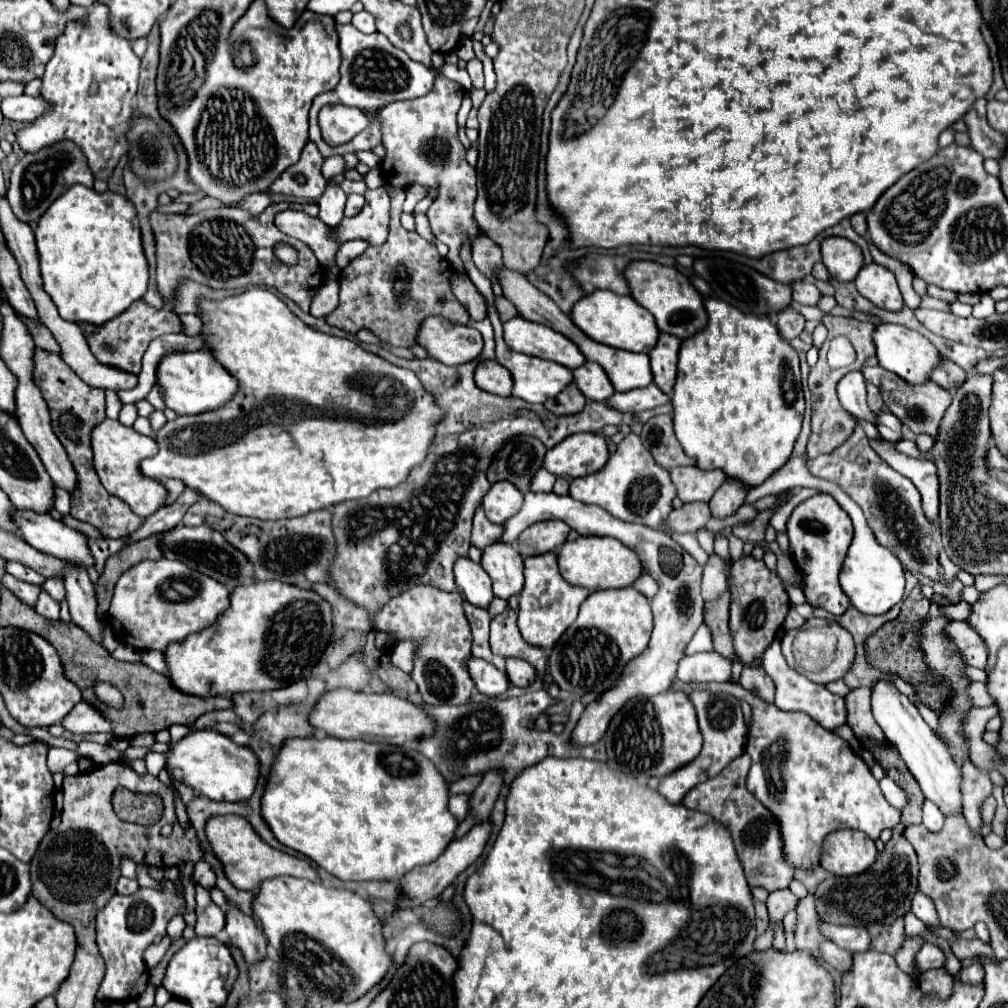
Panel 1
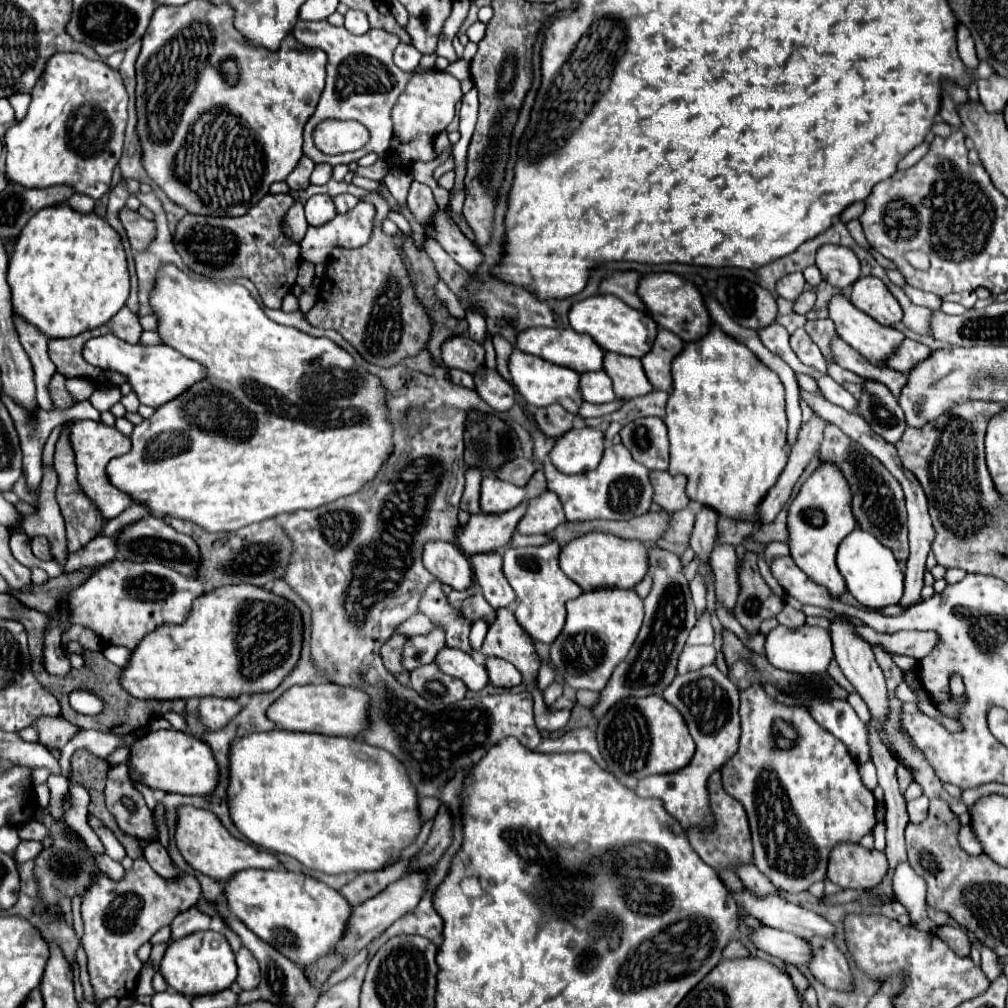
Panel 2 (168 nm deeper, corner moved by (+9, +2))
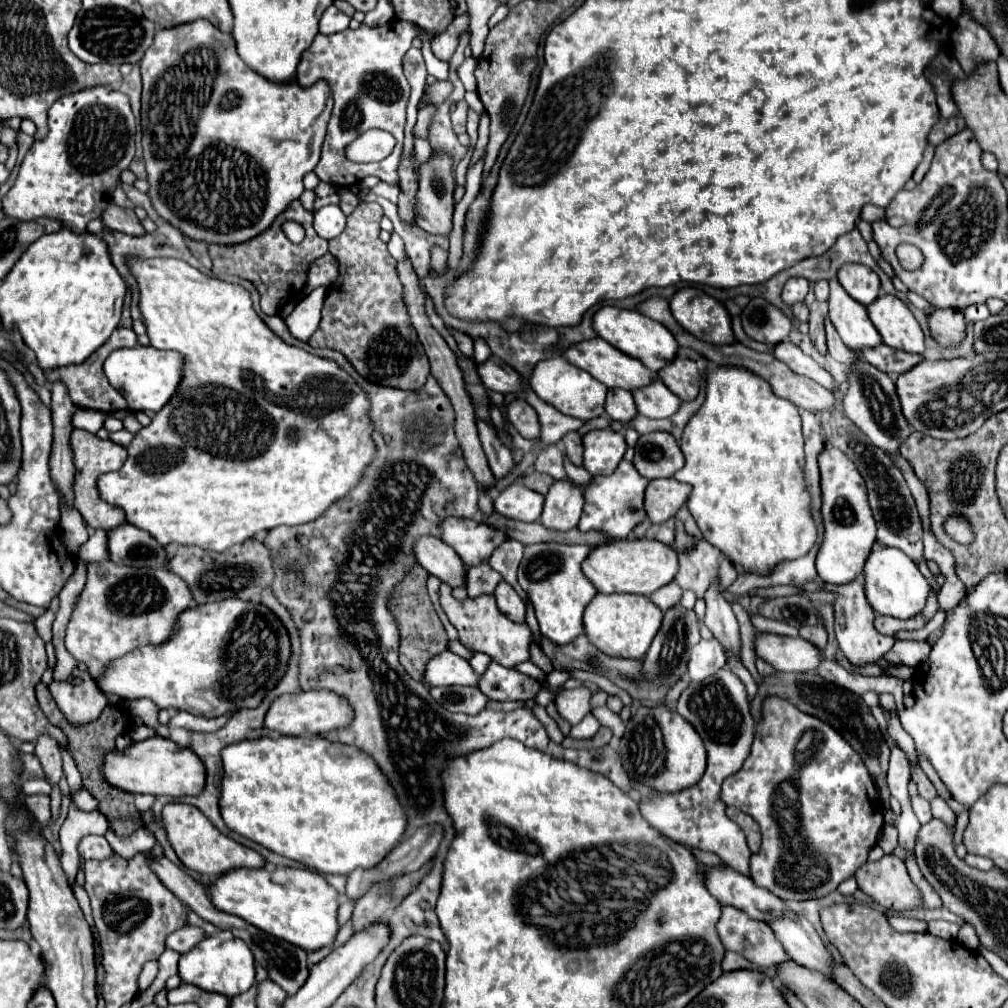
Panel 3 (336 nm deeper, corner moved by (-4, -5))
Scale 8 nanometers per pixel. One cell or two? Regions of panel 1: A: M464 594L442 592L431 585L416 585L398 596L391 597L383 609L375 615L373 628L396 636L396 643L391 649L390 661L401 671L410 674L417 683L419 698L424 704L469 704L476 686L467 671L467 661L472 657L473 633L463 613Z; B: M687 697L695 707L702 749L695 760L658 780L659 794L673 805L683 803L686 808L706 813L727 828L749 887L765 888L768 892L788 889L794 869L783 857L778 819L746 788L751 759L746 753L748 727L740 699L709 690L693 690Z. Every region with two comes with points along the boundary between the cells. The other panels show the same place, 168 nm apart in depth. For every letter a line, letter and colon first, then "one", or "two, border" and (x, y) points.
A: two, border (396, 641), (412, 639), (417, 643), (410, 674)
B: two, border (745, 753), (743, 752), (735, 757), (712, 777), (695, 785), (684, 796), (682, 802)

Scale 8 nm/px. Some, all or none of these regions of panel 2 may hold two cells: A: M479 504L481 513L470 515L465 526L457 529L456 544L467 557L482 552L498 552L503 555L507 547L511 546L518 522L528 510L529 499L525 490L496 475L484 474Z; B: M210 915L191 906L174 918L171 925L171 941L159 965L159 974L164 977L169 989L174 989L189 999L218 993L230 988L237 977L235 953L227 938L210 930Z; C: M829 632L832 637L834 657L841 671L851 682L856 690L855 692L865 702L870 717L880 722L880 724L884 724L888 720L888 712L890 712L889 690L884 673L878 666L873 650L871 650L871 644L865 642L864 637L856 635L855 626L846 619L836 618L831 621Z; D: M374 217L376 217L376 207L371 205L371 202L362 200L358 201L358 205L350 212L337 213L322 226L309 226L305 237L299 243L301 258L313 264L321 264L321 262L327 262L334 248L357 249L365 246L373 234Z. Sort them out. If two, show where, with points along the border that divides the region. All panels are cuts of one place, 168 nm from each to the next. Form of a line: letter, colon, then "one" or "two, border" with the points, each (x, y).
A: two, border (526, 499), (524, 498), (515, 506), (505, 511), (481, 513)
B: two, border (209, 929), (194, 931), (180, 939), (173, 939), (171, 941)
C: one
D: one

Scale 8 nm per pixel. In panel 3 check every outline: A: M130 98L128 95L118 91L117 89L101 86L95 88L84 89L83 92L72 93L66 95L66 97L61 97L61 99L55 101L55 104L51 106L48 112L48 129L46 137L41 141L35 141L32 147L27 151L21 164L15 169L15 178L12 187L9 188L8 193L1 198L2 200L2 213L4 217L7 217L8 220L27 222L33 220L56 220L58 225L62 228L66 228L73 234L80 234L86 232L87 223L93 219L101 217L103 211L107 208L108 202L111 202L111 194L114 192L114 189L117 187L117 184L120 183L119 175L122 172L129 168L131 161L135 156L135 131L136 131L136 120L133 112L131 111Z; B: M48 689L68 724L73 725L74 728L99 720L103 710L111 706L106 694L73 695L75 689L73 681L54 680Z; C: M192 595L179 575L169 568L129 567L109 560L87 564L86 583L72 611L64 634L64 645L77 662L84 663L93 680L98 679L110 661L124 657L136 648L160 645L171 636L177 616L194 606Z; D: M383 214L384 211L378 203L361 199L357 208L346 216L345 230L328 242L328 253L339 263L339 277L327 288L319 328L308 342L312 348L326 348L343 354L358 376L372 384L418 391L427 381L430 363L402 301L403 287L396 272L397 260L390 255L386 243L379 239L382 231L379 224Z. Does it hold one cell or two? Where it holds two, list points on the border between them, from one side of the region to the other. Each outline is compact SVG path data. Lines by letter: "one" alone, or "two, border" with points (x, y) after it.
A: one
B: one
C: one
D: one

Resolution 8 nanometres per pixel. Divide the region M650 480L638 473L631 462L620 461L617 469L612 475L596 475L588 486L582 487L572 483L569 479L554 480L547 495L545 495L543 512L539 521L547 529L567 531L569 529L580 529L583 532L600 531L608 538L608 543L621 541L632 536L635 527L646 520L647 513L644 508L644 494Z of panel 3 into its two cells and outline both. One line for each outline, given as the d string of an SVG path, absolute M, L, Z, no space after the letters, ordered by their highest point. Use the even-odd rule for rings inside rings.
M620 461L612 475L596 475L588 486L583 487L584 507L577 529L583 532L600 531L608 543L632 536L635 527L646 520L644 494L650 480L638 473L631 462Z
M567 478L554 480L545 495L541 525L561 532L577 528L585 503L582 488Z

